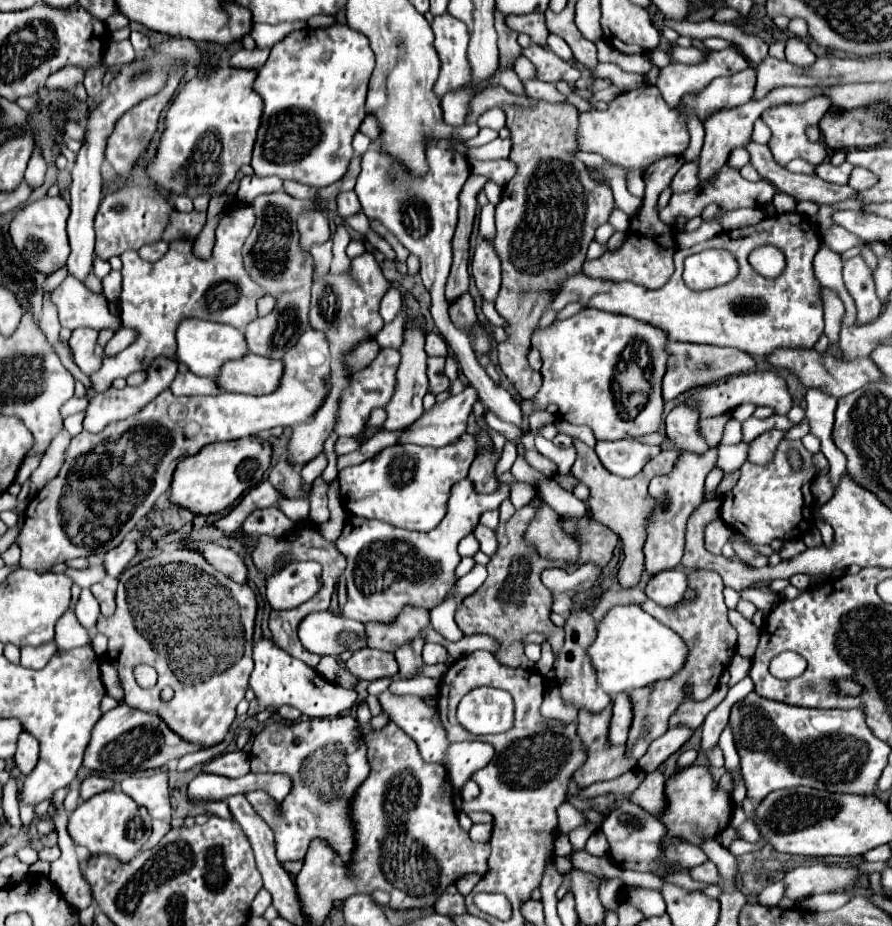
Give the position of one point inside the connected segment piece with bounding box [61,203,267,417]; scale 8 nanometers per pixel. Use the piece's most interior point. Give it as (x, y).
(156, 296)

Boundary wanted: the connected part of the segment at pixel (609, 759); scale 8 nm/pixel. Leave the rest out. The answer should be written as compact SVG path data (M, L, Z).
M611 705L601 711L601 713L589 713L589 711L579 711L579 719L577 719L577 735L583 743L583 749L587 753L587 759L585 759L585 765L579 767L573 775L571 775L571 781L575 781L575 785L579 789L585 789L597 781L609 781L609 779L615 779L619 775L623 775L625 771L631 771L631 769L637 769L637 763L627 759L625 757L625 747L619 745L619 747L609 747L607 745L607 727L609 727L609 719L611 719Z

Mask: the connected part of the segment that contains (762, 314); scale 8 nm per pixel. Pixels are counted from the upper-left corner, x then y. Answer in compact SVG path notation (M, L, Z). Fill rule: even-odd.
M783 213L777 217L765 217L751 227L719 233L709 241L693 245L691 249L679 249L675 253L675 273L661 289L651 291L631 281L615 283L577 273L567 277L567 281L553 289L553 299L547 309L561 311L569 303L579 303L587 309L599 309L607 313L635 317L637 321L647 321L649 325L663 329L669 341L735 347L749 353L751 357L765 357L779 347L813 347L819 335L824 332L821 285L813 273L813 259L818 249L819 238L809 227L807 217L799 213ZM759 245L775 245L781 247L783 253L787 253L787 267L777 279L765 279L749 267L747 255ZM711 247L727 249L729 253L733 253L739 263L739 273L733 281L725 285L705 291L693 291L681 279L683 261L685 257Z

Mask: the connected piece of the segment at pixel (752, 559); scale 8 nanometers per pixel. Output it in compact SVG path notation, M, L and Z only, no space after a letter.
M729 539L731 541L731 545L733 545L733 549L735 549L735 555L739 557L739 559L743 559L747 565L751 565L751 567L765 567L767 565L767 557L765 555L761 555L759 551L755 551L751 545L747 545L747 543L743 543L743 541L737 541L737 539Z

